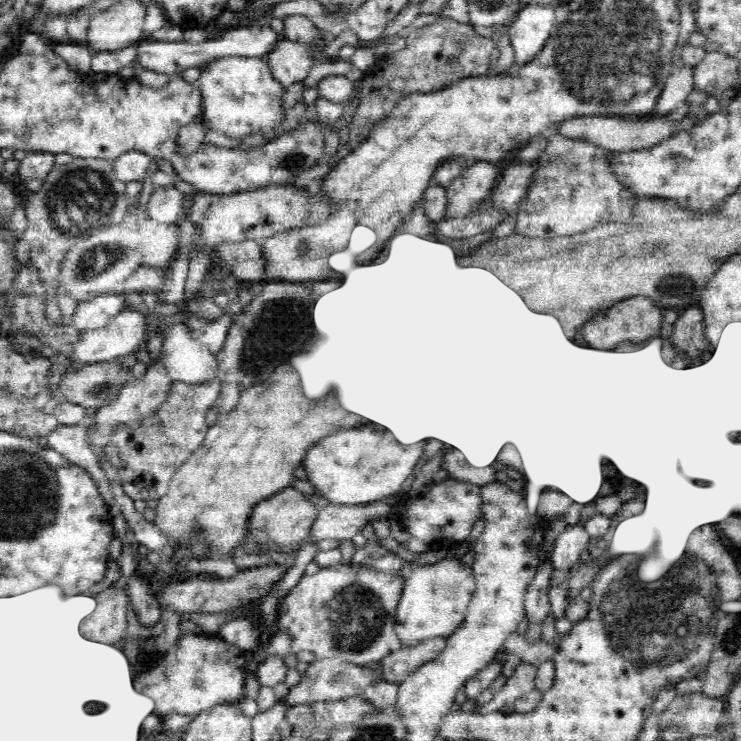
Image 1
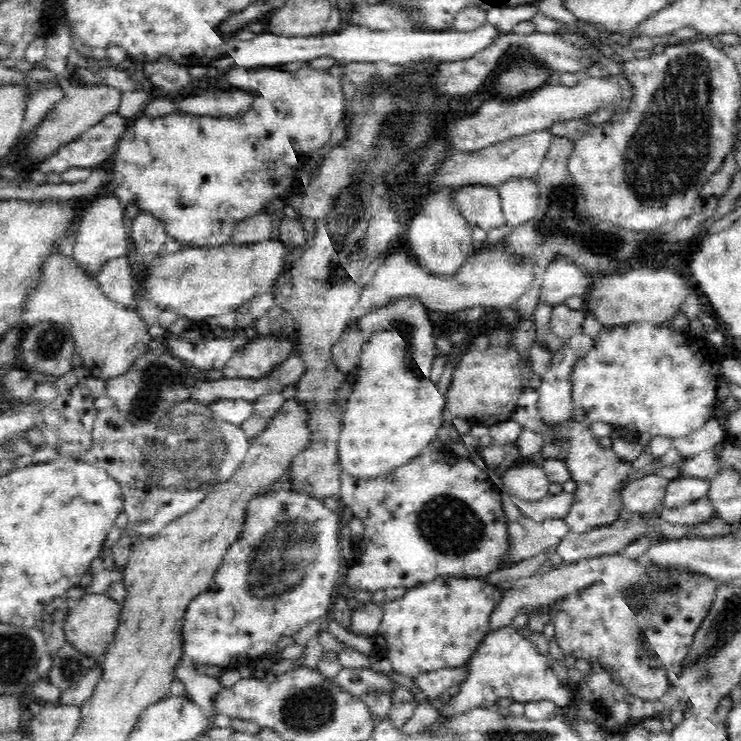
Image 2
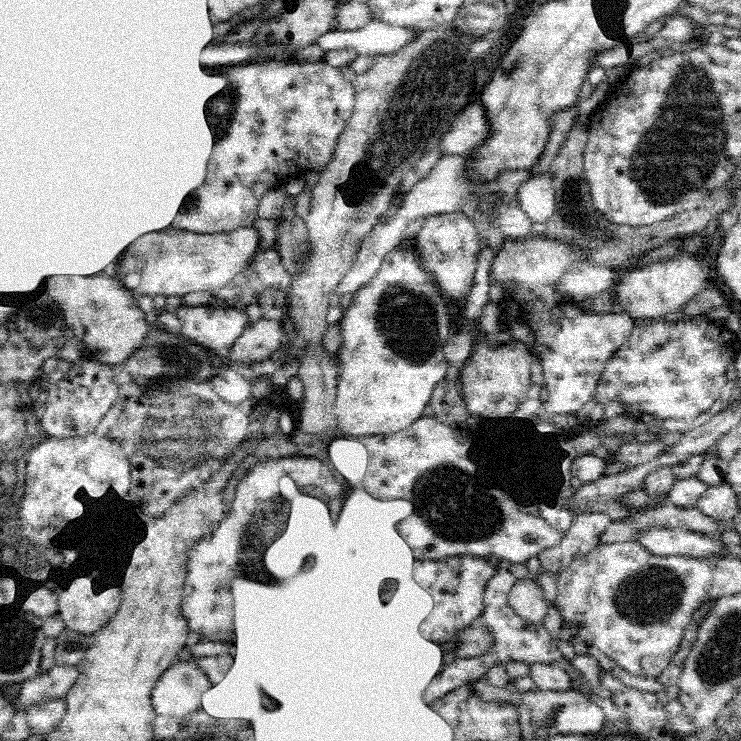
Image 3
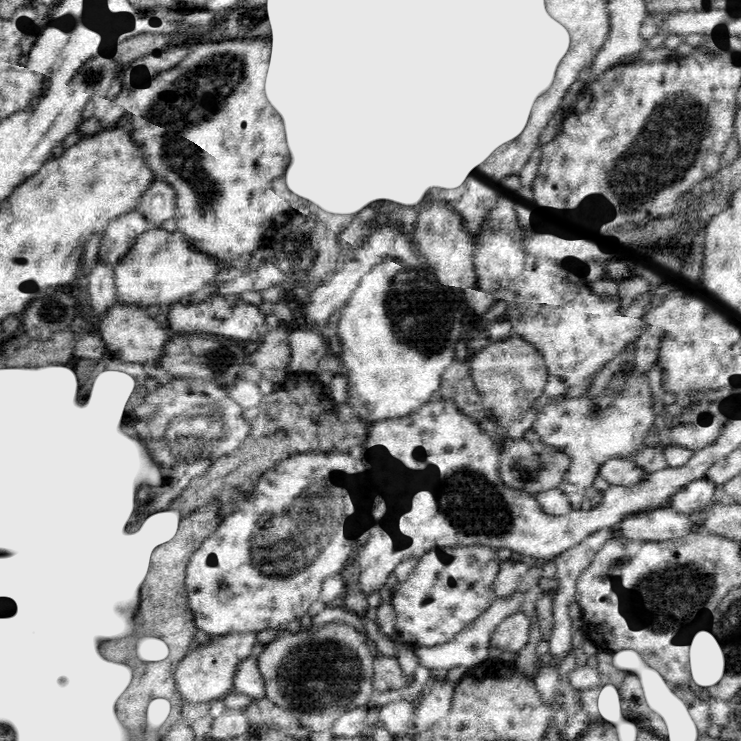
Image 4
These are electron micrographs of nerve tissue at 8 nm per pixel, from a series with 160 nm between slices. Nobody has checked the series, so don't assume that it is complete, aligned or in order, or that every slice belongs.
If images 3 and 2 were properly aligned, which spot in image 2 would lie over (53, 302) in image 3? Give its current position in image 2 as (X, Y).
(55, 322)

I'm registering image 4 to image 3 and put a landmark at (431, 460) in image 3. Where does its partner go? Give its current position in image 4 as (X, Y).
(448, 459)

